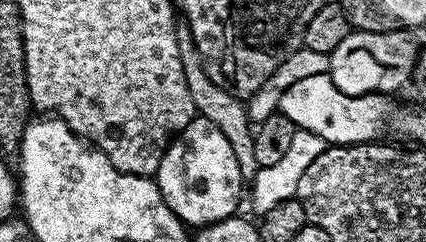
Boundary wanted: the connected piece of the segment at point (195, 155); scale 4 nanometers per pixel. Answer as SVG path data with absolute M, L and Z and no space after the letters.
M196 115L194 120L181 129L178 136L168 144L165 154L161 158L161 166L157 173L157 183L163 201L173 210L173 214L184 225L202 226L221 222L225 218L236 215L240 211L239 199L245 196L245 177L241 174L241 166L237 166L237 154L233 154L233 146L229 146L229 138L213 126L213 122L204 116Z

